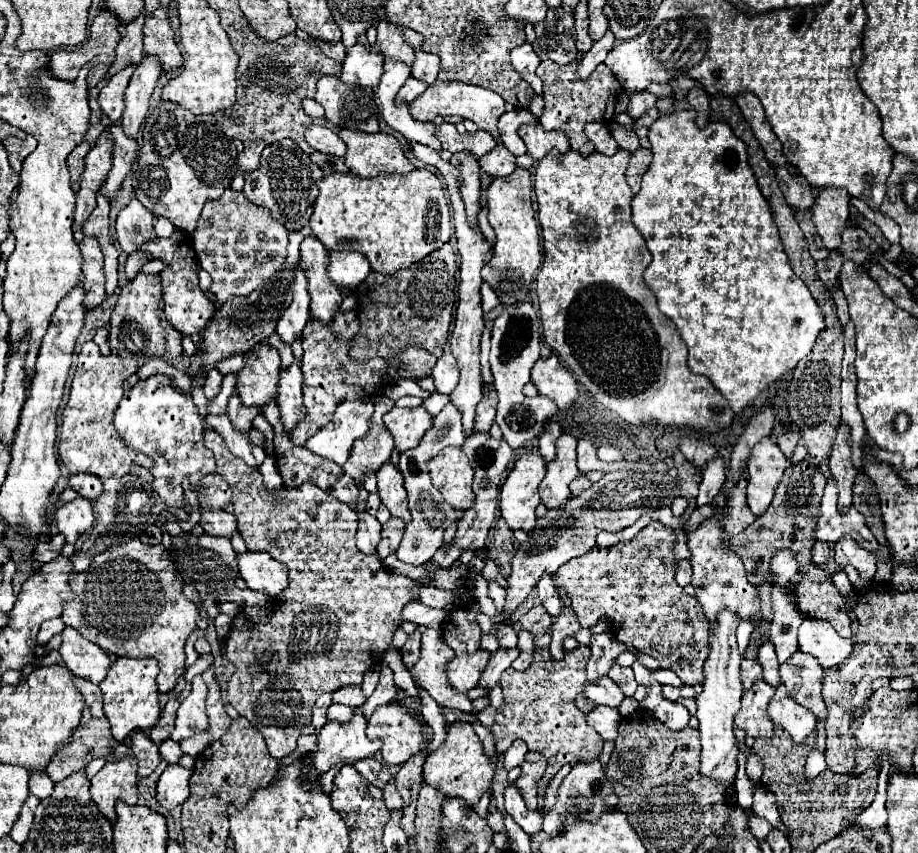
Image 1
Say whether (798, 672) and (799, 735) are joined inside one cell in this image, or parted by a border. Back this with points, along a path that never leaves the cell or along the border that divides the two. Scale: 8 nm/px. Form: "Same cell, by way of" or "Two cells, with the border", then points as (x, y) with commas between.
Two cells, with the border (782, 684), (785, 685), (788, 695), (796, 703), (812, 711), (817, 721)

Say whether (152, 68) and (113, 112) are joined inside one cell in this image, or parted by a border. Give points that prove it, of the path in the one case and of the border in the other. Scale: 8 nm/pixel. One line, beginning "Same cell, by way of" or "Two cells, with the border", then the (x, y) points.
Two cells, with the border (120, 122), (125, 107), (124, 93), (125, 90), (128, 88), (130, 79), (132, 78), (134, 71), (136, 70), (136, 65)

